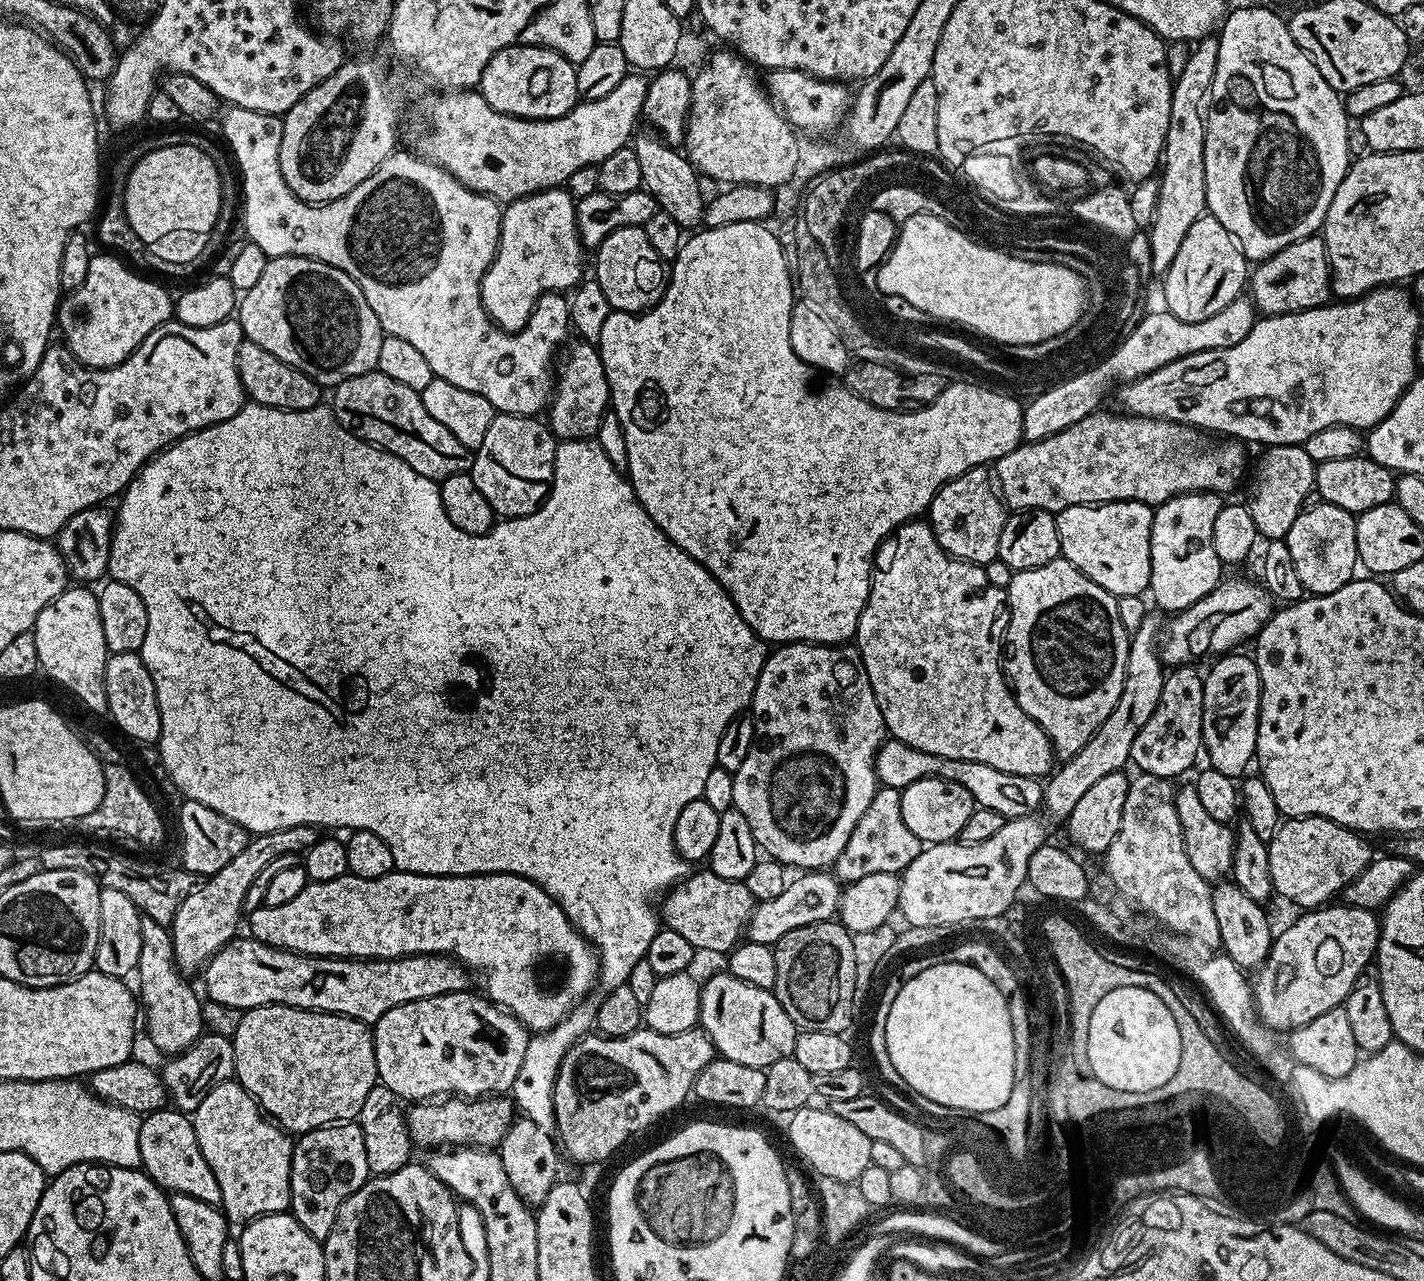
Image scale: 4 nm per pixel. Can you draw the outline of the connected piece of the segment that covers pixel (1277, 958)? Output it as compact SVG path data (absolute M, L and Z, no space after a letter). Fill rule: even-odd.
M1343 902L1336 903L1305 911L1301 920L1294 921L1289 928L1284 928L1281 932L1279 929L1278 935L1273 939L1270 954L1264 963L1255 969L1256 981L1254 978L1250 984L1254 1012L1265 1028L1300 1028L1306 1022L1318 1018L1318 1014L1326 1014L1326 1010L1341 1007L1356 981L1367 969L1364 967L1367 964L1369 967L1370 961L1375 957L1376 943L1380 937L1377 913L1371 908L1352 908Z

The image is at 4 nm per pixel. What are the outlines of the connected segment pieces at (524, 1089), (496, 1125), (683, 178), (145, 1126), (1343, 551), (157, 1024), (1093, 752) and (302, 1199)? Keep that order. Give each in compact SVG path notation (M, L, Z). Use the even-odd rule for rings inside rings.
M585 1002L577 1006L562 1022L555 1024L550 1031L533 1035L526 1046L526 1058L522 1058L522 1070L518 1070L518 1078L514 1078L511 1097L517 1109L520 1108L525 1117L538 1126L551 1129L556 1123L554 1112L554 1088L556 1076L560 1072L560 1064L566 1058L569 1050L576 1045L577 1040L589 1035L596 1019L596 1004Z
M507 1095L483 1098L444 1098L439 1102L416 1102L407 1109L409 1138L413 1145L440 1150L445 1146L471 1146L491 1149L499 1145L514 1119L514 1104Z
M637 135L634 140L634 147L638 154L638 162L644 179L643 187L655 198L657 209L670 214L670 218L674 218L674 222L678 222L680 228L685 230L699 229L704 223L706 195L704 196L703 190L700 189L702 180L696 167L688 161L687 155L679 147L661 140L659 135L651 135Z
M167 1106L158 1112L145 1115L140 1122L138 1150L140 1168L159 1188L163 1188L165 1193L198 1198L198 1202L207 1204L222 1205L222 1190L218 1190L218 1178L214 1178L210 1162L202 1158L194 1126L185 1113Z
M1316 502L1313 508L1305 507L1297 514L1286 539L1290 546L1290 554L1294 557L1294 566L1298 569L1298 578L1302 578L1302 586L1309 593L1318 596L1330 594L1334 590L1346 586L1357 575L1356 516L1353 513L1342 510L1333 504Z
M147 918L142 919L142 954L138 954L138 966L135 970L135 975L140 976L140 992L138 988L138 1000L141 1005L144 1004L148 1007L148 1040L157 1048L160 1052L168 1052L167 1054L179 1054L185 1052L193 1042L200 1039L202 1033L205 1031L204 1027L204 1009L202 1007L201 997L196 997L196 992L187 984L185 973L180 971L180 967L176 964L176 959L174 958L174 946L172 945L172 933L167 927L153 920Z
M1149 614L1137 632L1131 633L1128 645L1128 661L1126 662L1126 678L1122 686L1122 694L1110 710L1106 722L1082 746L1078 754L1069 757L1059 768L1051 773L1044 789L1043 811L1048 811L1048 816L1052 820L1067 821L1068 815L1078 806L1078 798L1094 786L1094 782L1106 778L1106 774L1119 772L1132 759L1130 746L1134 746L1134 738L1138 738L1138 730L1146 726L1150 714L1154 714L1154 706L1158 706L1158 698L1162 698L1162 686L1166 675L1165 665L1160 659L1158 651L1158 637L1162 632L1160 620L1156 614ZM1052 780L1052 781L1051 781Z
M356 1122L329 1124L326 1128L316 1128L313 1132L303 1133L295 1141L292 1150L292 1202L290 1215L305 1228L315 1240L323 1242L330 1234L338 1218L342 1202L354 1194L370 1178L366 1162L366 1147L363 1141L363 1130Z

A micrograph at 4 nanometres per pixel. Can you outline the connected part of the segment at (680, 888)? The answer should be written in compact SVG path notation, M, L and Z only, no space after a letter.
M709 870L695 872L667 889L664 897L668 897L664 900L664 908L662 900L663 923L678 930L678 934L687 938L690 946L694 946L701 953L727 954L741 943L758 901L752 897L750 890L746 890L743 880L730 881Z

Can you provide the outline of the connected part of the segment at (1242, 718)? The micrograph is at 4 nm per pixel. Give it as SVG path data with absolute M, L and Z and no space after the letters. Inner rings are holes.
M1224 654L1204 676L1204 713L1202 714L1203 751L1208 752L1207 763L1222 774L1233 778L1245 775L1240 763L1252 764L1256 755L1256 721L1260 714L1260 675L1255 659L1251 655Z

